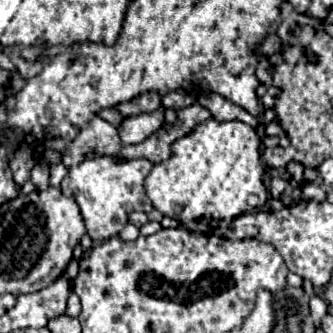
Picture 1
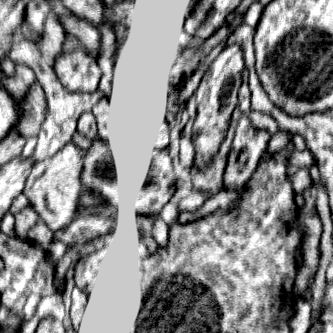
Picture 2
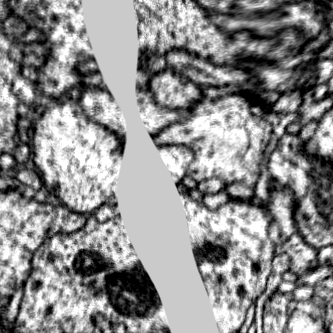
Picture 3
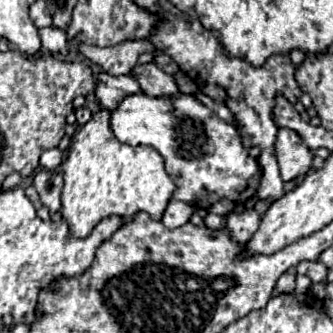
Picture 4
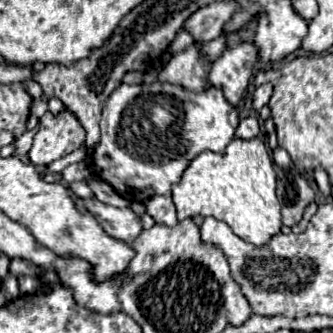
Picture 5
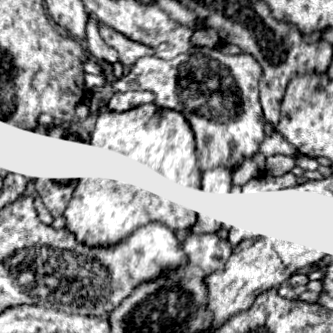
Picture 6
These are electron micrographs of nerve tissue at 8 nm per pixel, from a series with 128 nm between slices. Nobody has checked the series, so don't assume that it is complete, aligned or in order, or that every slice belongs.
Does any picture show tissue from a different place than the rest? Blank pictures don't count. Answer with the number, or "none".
2

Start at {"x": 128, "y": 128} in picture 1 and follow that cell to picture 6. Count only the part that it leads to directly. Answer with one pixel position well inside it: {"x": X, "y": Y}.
{"x": 144, "y": 25}

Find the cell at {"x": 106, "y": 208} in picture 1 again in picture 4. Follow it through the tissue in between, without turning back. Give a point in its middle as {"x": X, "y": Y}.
{"x": 204, "y": 160}

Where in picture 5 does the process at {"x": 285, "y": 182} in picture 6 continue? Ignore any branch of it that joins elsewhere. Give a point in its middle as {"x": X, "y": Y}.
{"x": 120, "y": 223}

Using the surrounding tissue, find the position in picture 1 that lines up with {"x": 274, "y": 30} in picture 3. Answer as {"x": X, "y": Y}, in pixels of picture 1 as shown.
{"x": 76, "y": 75}

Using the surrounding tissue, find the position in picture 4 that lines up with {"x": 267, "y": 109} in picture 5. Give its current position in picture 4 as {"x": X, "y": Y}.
{"x": 69, "y": 110}

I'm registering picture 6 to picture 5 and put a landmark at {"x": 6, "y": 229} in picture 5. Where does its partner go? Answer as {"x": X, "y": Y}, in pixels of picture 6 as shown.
{"x": 320, "y": 259}

